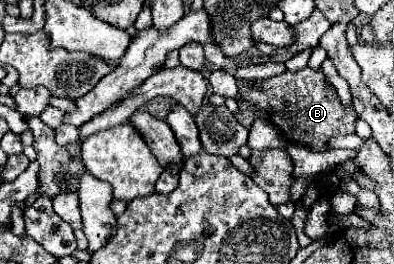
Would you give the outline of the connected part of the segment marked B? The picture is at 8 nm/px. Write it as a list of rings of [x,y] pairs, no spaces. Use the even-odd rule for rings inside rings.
[[[305,66],[301,72],[295,74],[287,70],[285,74],[279,74],[267,82],[259,82],[259,86],[261,90],[249,92],[249,88],[243,82],[239,84],[243,98],[243,102],[239,102],[241,106],[239,122],[247,128],[251,128],[253,124],[253,108],[257,106],[267,112],[267,118],[283,132],[287,140],[299,142],[313,150],[325,150],[325,144],[331,136],[355,132],[355,118],[357,118],[355,110],[345,112],[335,88],[325,86],[325,74],[321,70],[315,72],[309,66]]]

